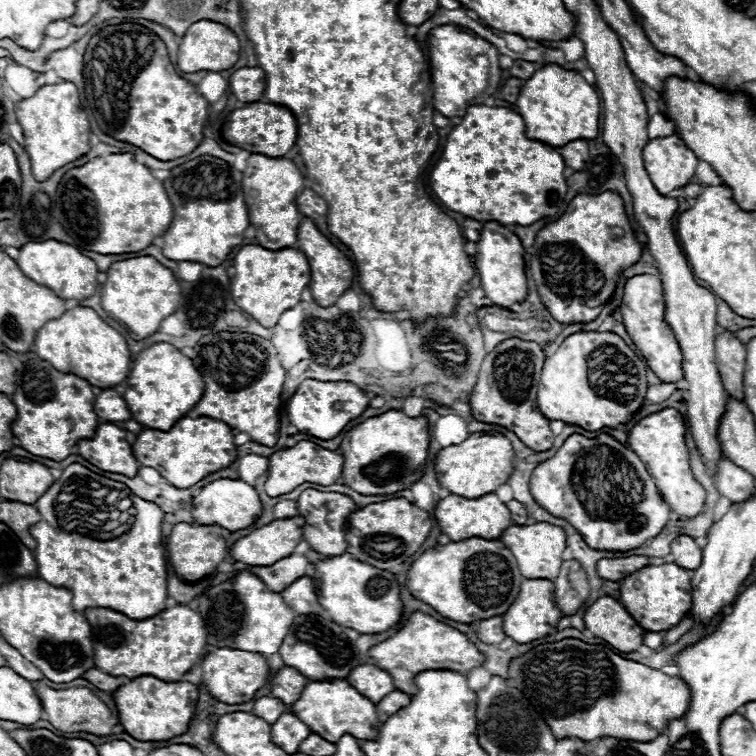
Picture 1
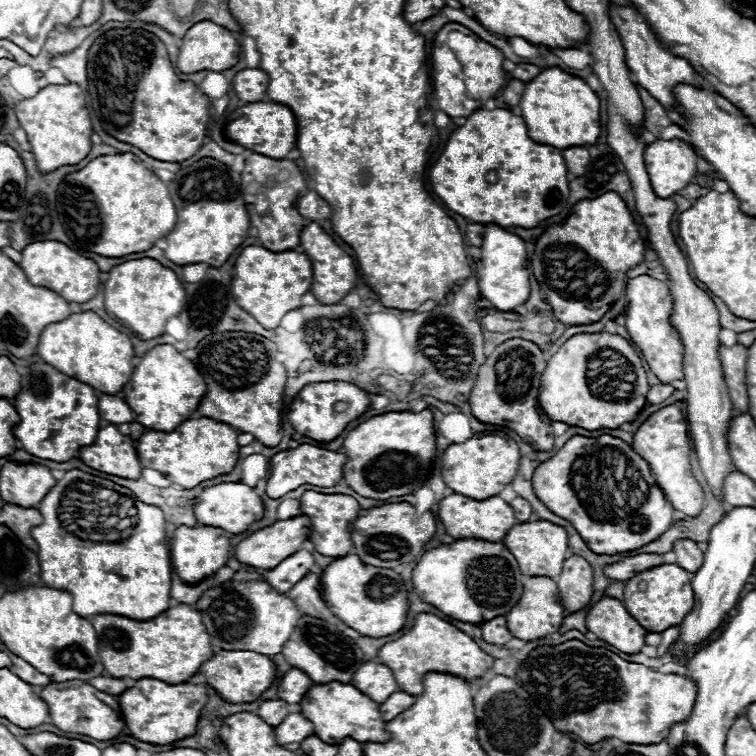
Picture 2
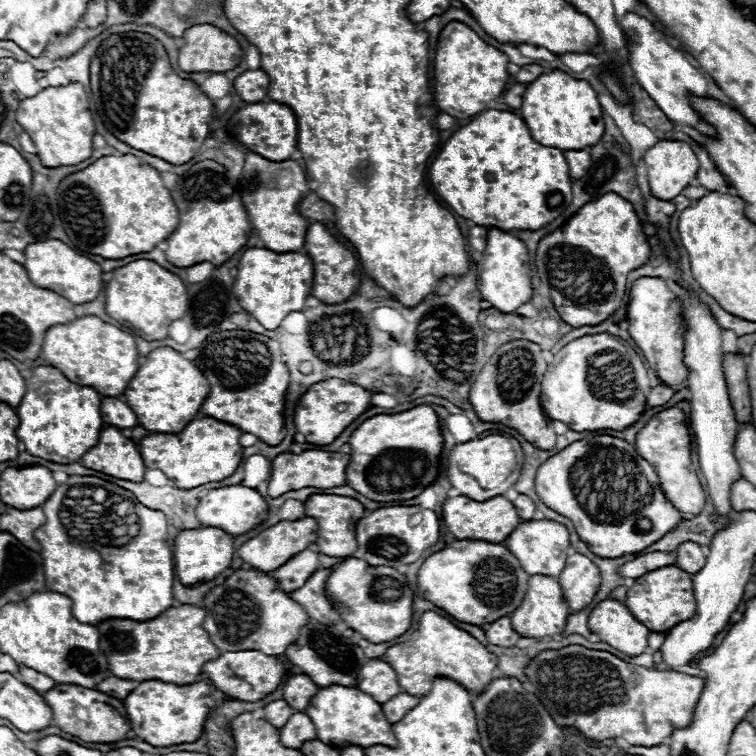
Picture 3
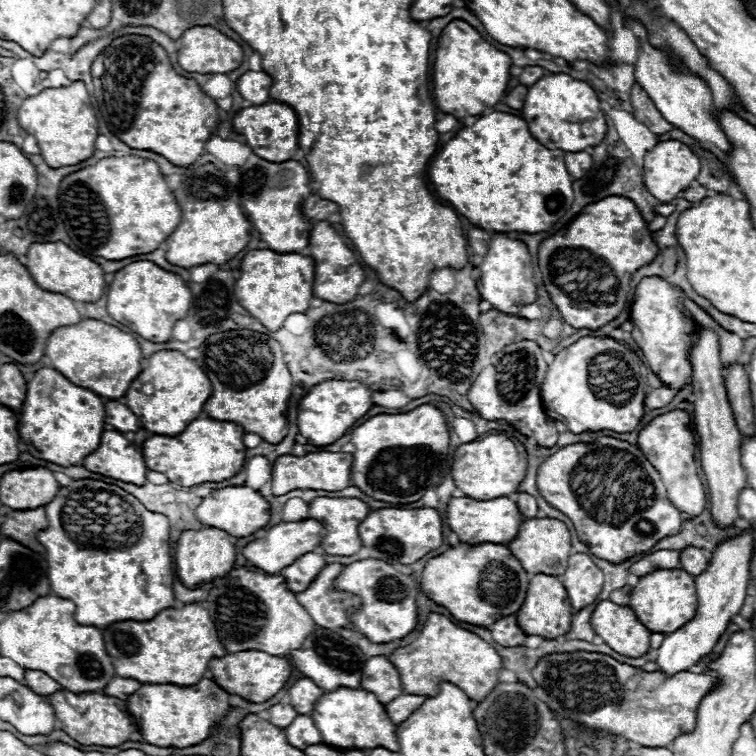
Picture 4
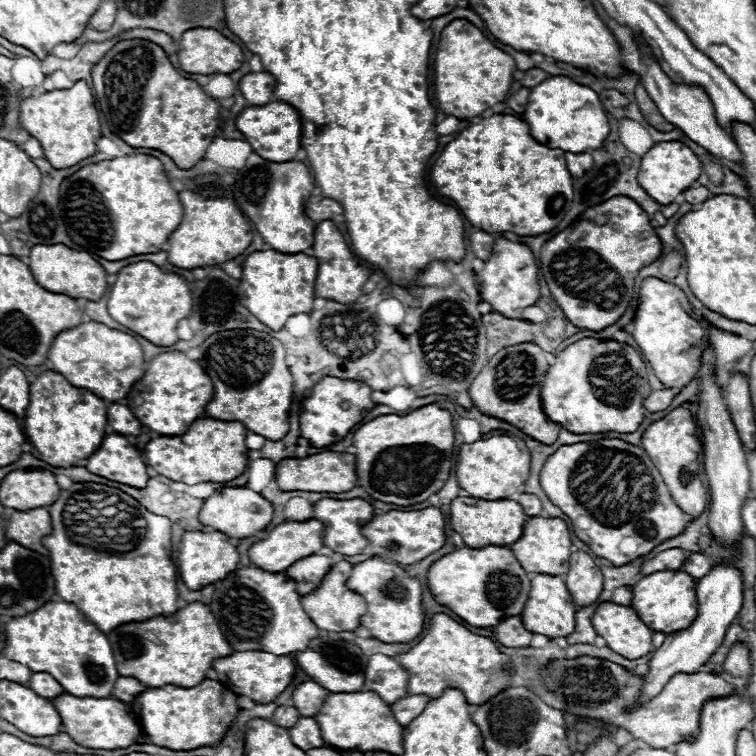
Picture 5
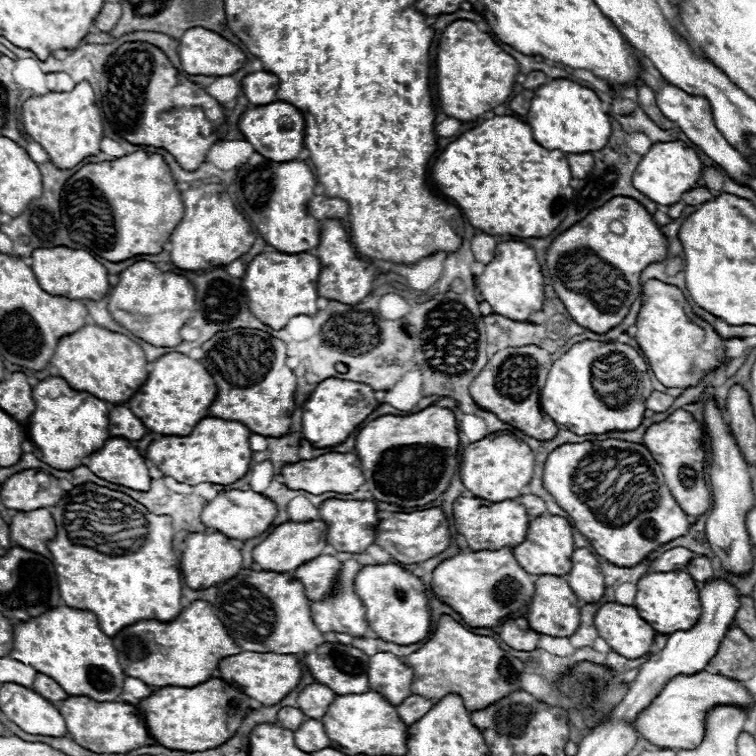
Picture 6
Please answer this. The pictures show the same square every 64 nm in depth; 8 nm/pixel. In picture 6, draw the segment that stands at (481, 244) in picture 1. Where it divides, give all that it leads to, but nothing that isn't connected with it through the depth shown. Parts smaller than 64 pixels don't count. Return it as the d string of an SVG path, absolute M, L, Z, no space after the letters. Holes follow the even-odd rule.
M500 242L496 246L496 256L486 264L484 272L478 276L476 286L482 298L492 306L494 314L510 320L526 322L526 316L544 306L544 276L536 254L530 246L522 242Z

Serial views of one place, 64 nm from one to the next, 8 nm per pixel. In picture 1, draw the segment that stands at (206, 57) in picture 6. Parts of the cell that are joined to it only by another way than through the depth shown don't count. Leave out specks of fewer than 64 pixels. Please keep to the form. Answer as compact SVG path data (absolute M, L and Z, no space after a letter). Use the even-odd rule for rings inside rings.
M198 20L182 36L178 68L182 72L220 72L234 66L238 54L240 42L228 26L212 20Z

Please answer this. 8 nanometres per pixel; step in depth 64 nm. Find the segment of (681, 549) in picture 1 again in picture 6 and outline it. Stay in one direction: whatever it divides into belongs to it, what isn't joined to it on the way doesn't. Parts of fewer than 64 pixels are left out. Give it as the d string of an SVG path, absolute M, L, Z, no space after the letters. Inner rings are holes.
M696 556L696 558L692 558L692 560L684 566L684 570L686 570L696 582L706 582L706 580L710 580L712 574L714 574L712 562L710 562L710 558L706 558L706 556Z

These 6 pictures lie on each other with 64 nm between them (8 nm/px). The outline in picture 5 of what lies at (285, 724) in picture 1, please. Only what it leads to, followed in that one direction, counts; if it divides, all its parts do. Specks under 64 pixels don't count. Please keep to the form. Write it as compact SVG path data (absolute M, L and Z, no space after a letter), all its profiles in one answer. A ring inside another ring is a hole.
M300 716L300 720L288 732L292 732L292 744L300 744L300 748L304 748L304 750L326 746L320 726L314 718Z

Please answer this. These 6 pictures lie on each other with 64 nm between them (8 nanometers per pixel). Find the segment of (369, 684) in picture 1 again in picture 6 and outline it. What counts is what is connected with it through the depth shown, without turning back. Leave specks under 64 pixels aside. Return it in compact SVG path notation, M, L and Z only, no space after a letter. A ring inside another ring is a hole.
M378 652L370 656L368 684L370 688L376 688L376 692L380 692L382 696L388 696L392 704L398 704L412 694L410 692L412 680L414 680L412 668L404 666L398 656L388 652Z

